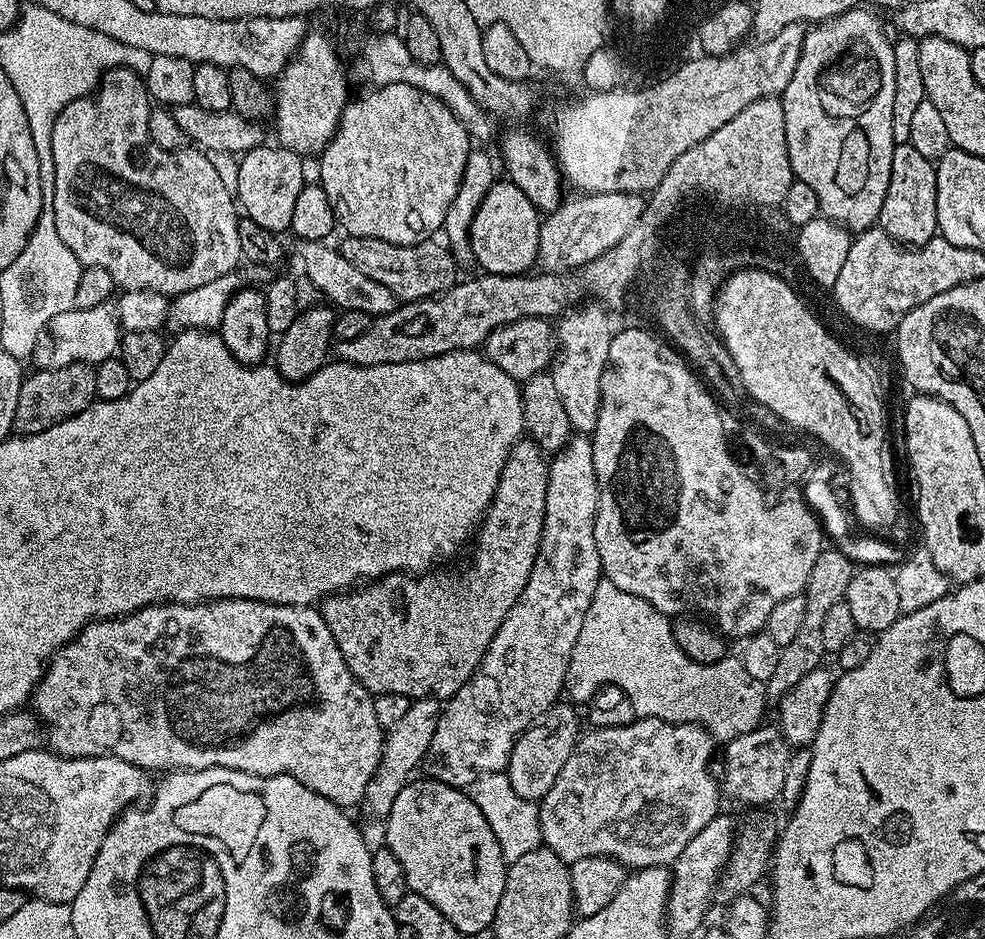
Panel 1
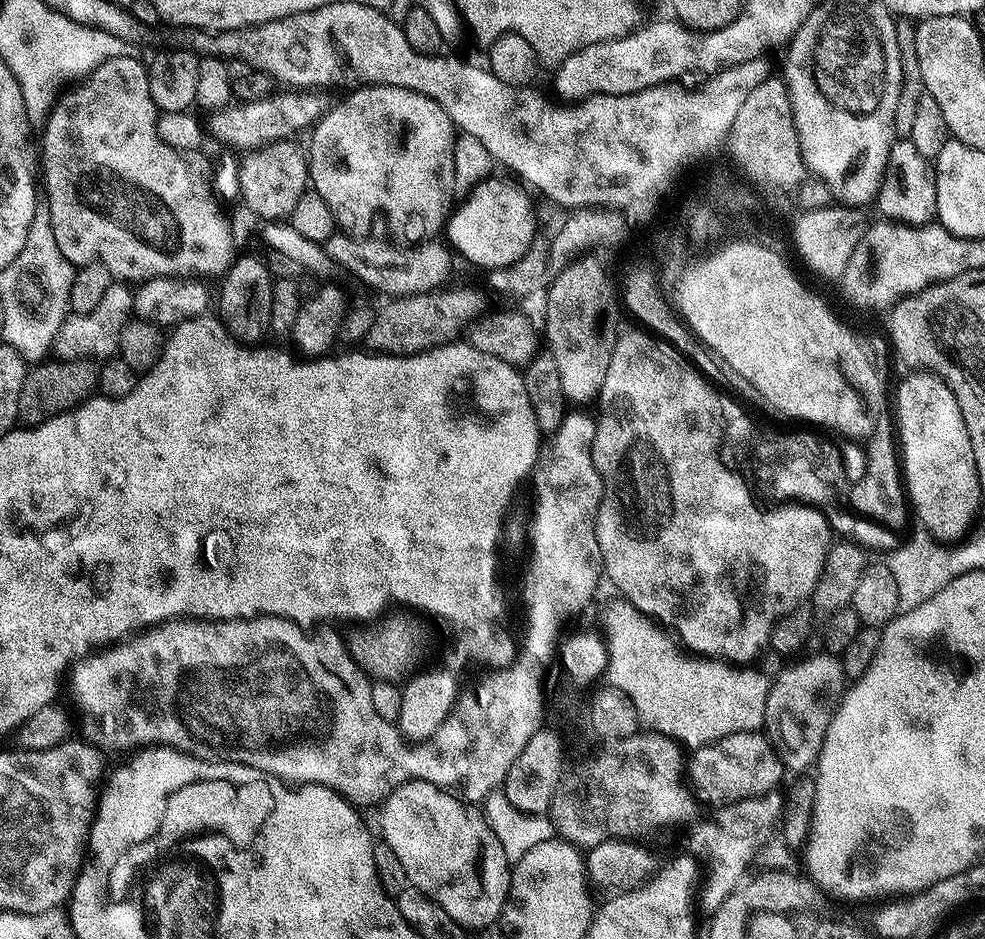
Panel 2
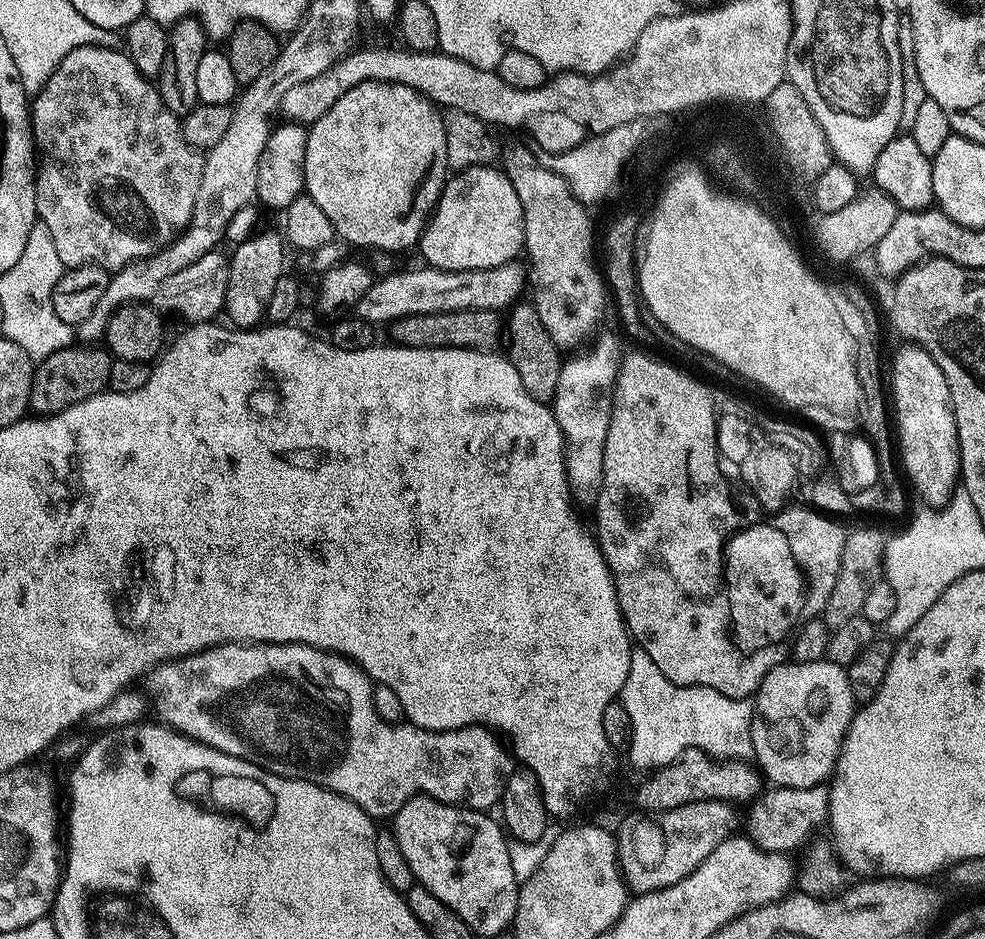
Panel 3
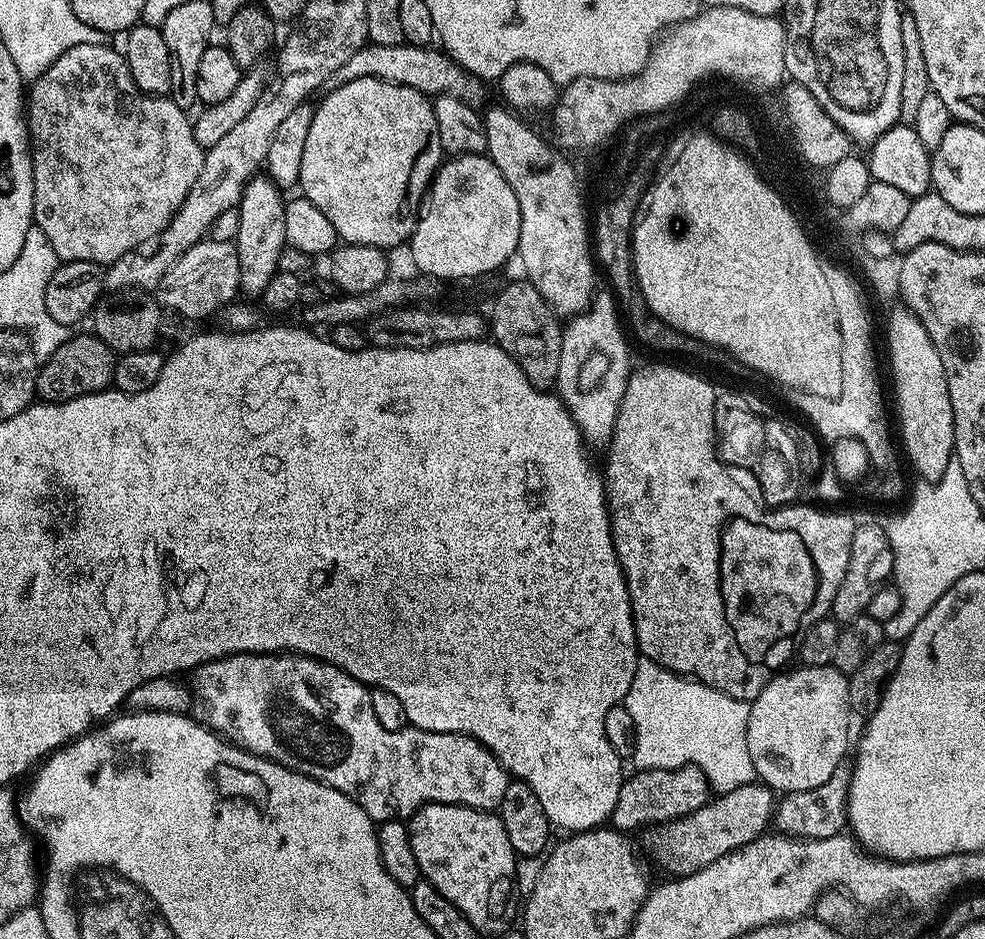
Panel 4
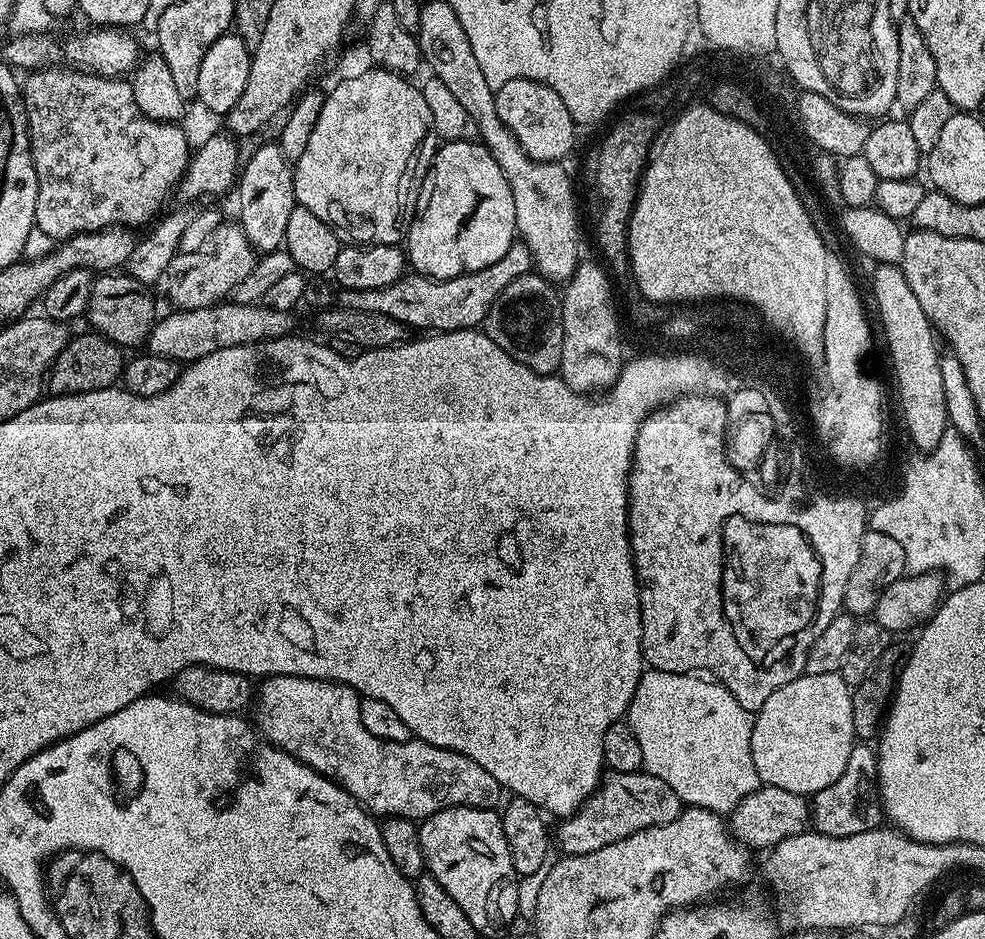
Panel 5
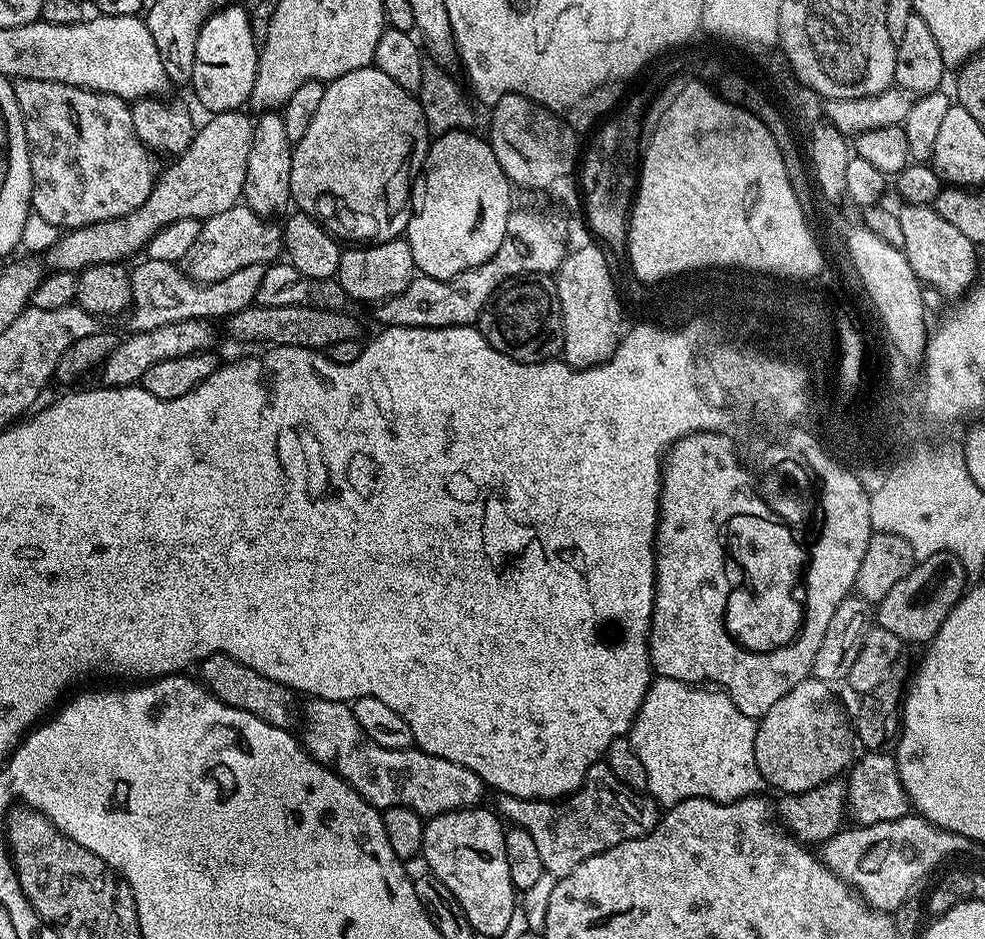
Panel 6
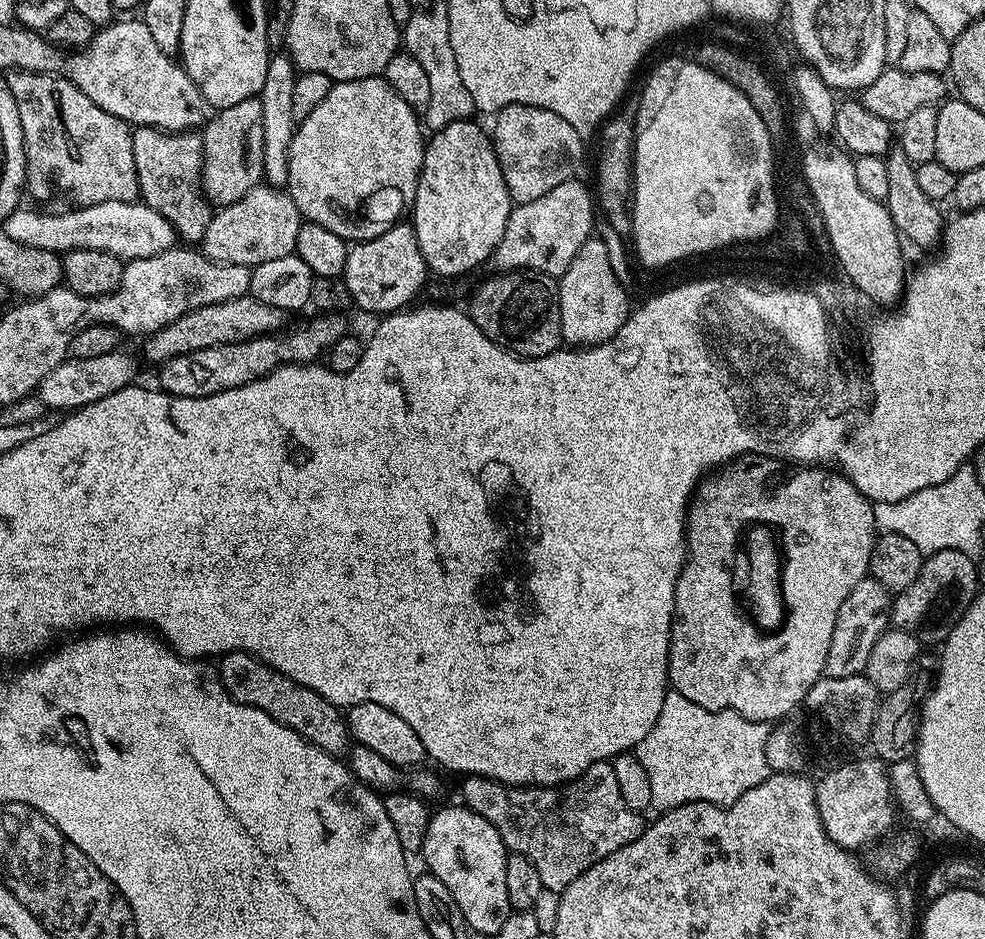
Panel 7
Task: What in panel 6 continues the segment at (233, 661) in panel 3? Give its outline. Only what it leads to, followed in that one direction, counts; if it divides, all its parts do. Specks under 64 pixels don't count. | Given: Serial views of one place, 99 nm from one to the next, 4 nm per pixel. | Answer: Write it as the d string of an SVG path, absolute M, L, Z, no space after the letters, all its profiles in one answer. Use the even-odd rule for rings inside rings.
M309 699L308 705L302 708L302 728L304 724L304 736L302 743L308 753L320 764L329 765L333 772L338 773L367 804L373 804L378 809L393 808L394 806L406 806L417 812L419 816L431 818L441 816L447 812L456 812L459 808L475 808L486 793L486 785L474 770L466 766L458 766L458 762L450 762L446 758L438 758L420 751L413 746L402 750L386 750L378 746L354 722L354 714L351 707L343 700L314 700Z

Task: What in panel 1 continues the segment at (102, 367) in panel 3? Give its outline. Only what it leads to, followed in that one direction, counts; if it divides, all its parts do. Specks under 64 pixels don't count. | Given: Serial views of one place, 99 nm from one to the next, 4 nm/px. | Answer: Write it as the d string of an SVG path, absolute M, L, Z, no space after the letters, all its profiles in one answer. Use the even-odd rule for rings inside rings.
M90 364L58 366L58 370L32 370L25 375L22 390L18 390L18 410L14 410L12 431L18 436L42 434L66 418L82 414L91 404L97 403L94 390L95 367Z

